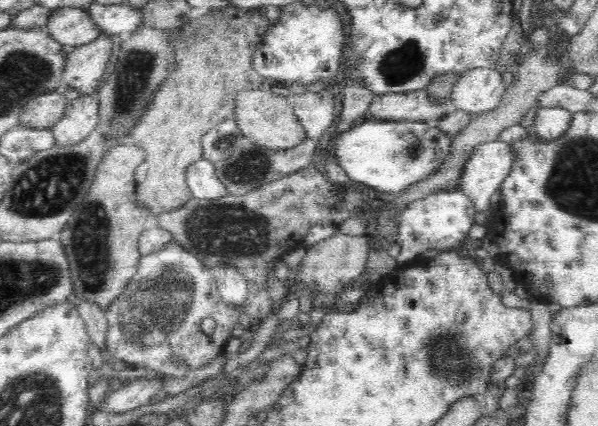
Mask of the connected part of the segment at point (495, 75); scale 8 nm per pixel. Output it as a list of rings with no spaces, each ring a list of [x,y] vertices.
[[[473,68],[460,74],[450,97],[457,110],[477,116],[494,110],[506,90],[502,76],[495,68]]]

